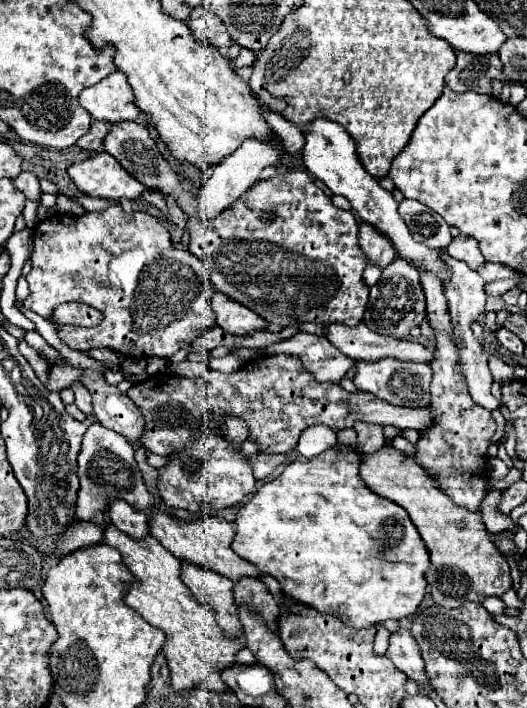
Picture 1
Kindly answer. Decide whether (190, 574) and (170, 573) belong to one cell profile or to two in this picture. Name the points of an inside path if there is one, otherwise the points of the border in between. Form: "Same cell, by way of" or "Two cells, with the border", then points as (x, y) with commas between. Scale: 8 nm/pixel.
Two cells, with the border (180, 560), (180, 579), (192, 591), (194, 597), (200, 603), (214, 608), (218, 625), (222, 626), (225, 636), (232, 636), (243, 631)

